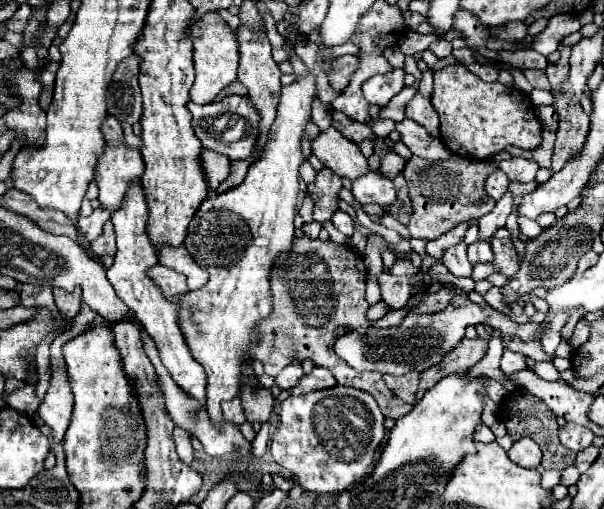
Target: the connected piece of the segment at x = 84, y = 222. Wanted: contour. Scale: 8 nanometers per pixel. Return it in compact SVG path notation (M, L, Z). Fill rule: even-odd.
M94 209L92 215L84 217L80 215L78 217L78 231L88 239L88 241L94 241L96 237L102 235L102 227L104 223L110 219L110 211L108 209Z

